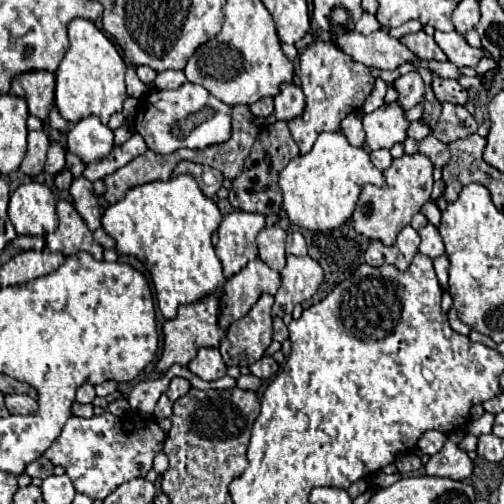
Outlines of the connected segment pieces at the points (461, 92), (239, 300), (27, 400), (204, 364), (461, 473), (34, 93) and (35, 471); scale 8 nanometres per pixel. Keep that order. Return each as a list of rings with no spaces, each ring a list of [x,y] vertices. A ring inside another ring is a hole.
[[[434,77],[432,89],[434,89],[436,99],[440,103],[444,103],[444,101],[454,103],[454,105],[466,105],[468,103],[468,91],[458,81],[454,81],[454,79]]]
[[[262,259],[250,261],[224,285],[218,327],[226,329],[230,323],[244,317],[250,311],[250,307],[258,301],[260,293],[274,295],[276,287],[280,287],[280,275],[272,271]]]
[[[6,395],[6,407],[12,415],[32,415],[38,411],[38,403],[30,395]]]
[[[216,347],[200,349],[198,355],[188,363],[188,369],[204,381],[214,381],[226,375],[226,363],[222,361],[220,351]]]
[[[462,431],[452,433],[452,437],[444,443],[444,447],[430,457],[430,461],[424,465],[426,475],[448,477],[456,481],[462,481],[472,475],[472,461],[466,455],[466,451],[458,447],[458,441],[462,439],[462,435],[464,435]]]
[[[32,71],[20,75],[12,81],[12,95],[22,97],[28,103],[30,115],[38,117],[42,123],[48,121],[48,113],[54,107],[54,73],[50,71]]]
[[[38,457],[36,461],[28,463],[28,465],[26,465],[26,469],[24,469],[24,473],[26,473],[26,475],[30,475],[30,477],[40,477],[40,479],[50,477],[50,475],[52,475],[52,471],[54,471],[54,465],[52,465],[52,463],[48,463],[48,459],[44,459],[44,457]]]

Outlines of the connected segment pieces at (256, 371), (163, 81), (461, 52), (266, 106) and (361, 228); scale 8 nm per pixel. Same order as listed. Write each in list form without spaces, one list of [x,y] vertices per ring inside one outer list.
[[[262,357],[250,365],[250,373],[260,379],[270,379],[272,375],[278,373],[278,369],[280,369],[280,365],[272,357]]]
[[[162,71],[152,81],[150,89],[178,89],[182,83],[186,83],[186,75],[182,71]]]
[[[436,31],[434,33],[434,39],[438,43],[438,47],[446,53],[448,61],[452,61],[454,65],[458,67],[476,67],[478,61],[484,57],[484,49],[476,49],[476,47],[470,47],[466,43],[466,39],[452,31],[452,33],[444,33],[444,31]]]
[[[264,97],[256,103],[250,105],[250,111],[256,115],[256,117],[268,117],[272,111],[274,111],[274,99],[272,97]]]
[[[402,155],[394,159],[392,165],[384,171],[386,189],[376,185],[366,185],[360,193],[356,211],[352,215],[354,229],[370,241],[382,241],[384,245],[394,245],[396,235],[402,227],[410,225],[412,217],[422,209],[432,193],[432,161],[426,155]]]

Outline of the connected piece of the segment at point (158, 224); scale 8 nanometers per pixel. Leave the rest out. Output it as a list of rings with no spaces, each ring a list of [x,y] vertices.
[[[178,175],[170,181],[152,181],[132,187],[122,201],[110,205],[102,217],[102,227],[116,241],[118,255],[132,255],[150,271],[156,299],[166,319],[176,317],[178,305],[192,305],[212,295],[222,283],[222,265],[212,247],[212,233],[222,215],[208,199],[192,175]]]

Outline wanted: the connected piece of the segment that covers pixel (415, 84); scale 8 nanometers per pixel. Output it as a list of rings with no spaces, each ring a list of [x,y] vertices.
[[[410,71],[410,73],[402,75],[402,77],[398,77],[392,85],[398,89],[398,93],[400,93],[398,103],[404,109],[412,109],[414,105],[424,101],[424,81],[416,71]]]

